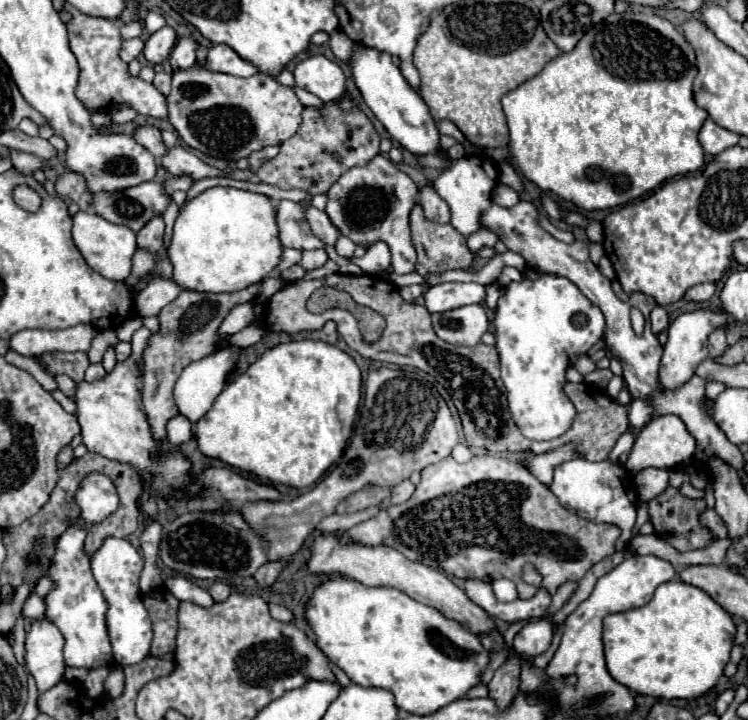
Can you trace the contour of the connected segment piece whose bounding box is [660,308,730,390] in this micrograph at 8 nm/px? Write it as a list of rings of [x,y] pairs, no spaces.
[[[700,308],[694,312],[684,312],[680,314],[668,328],[668,342],[664,346],[664,356],[660,364],[660,384],[664,388],[680,388],[686,380],[694,376],[694,366],[698,362],[708,358],[708,336],[716,328],[726,328],[730,322],[728,312],[724,310],[710,310],[710,308]]]

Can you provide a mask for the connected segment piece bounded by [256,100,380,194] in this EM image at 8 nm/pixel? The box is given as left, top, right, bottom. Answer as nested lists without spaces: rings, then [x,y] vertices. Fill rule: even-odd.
[[[340,100],[304,108],[298,132],[282,142],[278,156],[262,164],[256,172],[260,182],[282,190],[300,188],[310,194],[326,194],[346,170],[354,166],[366,166],[374,156],[380,154],[380,136],[376,134],[366,112],[358,106],[342,110],[338,102]]]

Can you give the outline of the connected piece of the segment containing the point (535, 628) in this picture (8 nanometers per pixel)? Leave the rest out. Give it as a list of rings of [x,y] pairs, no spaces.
[[[538,618],[528,622],[516,636],[514,636],[514,650],[526,658],[534,658],[548,650],[552,640],[552,626],[548,620]]]

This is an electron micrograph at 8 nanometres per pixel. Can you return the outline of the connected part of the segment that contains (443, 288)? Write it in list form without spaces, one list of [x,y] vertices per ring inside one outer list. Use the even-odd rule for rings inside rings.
[[[448,282],[430,286],[424,294],[428,312],[446,312],[468,304],[480,304],[486,298],[486,288],[474,282]]]

